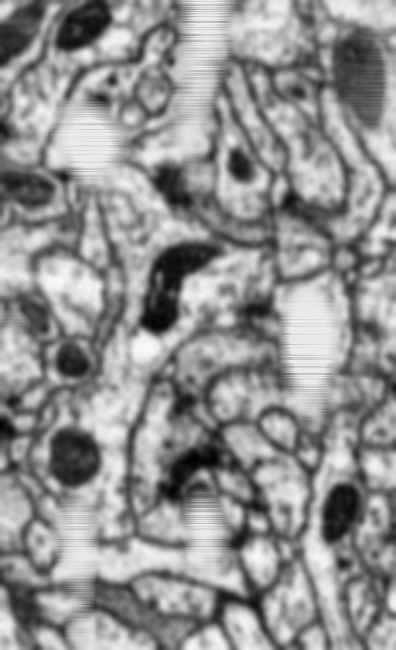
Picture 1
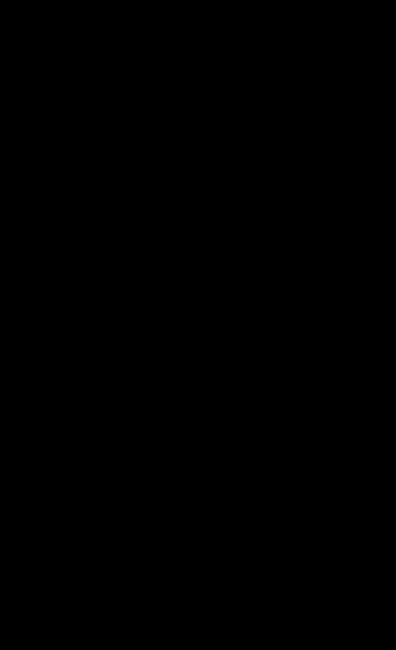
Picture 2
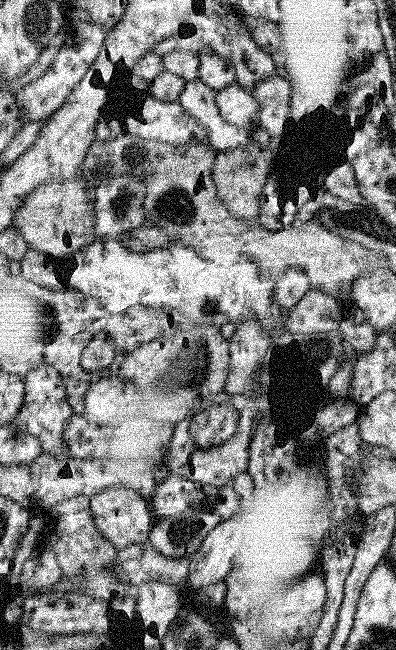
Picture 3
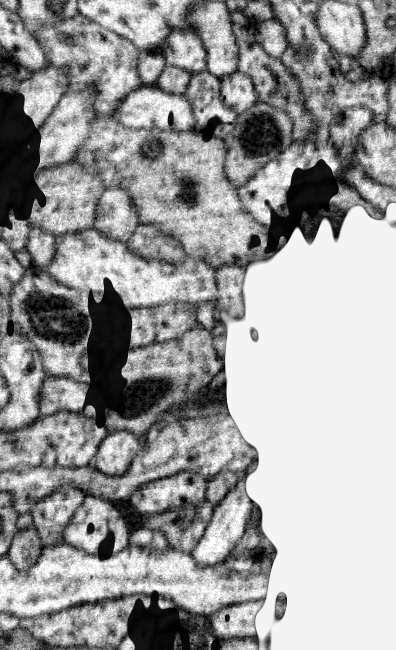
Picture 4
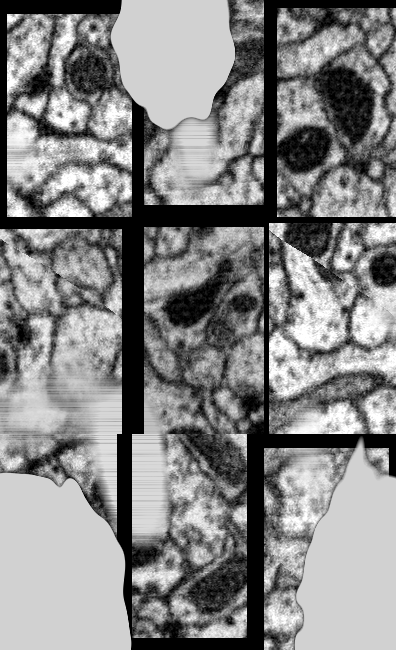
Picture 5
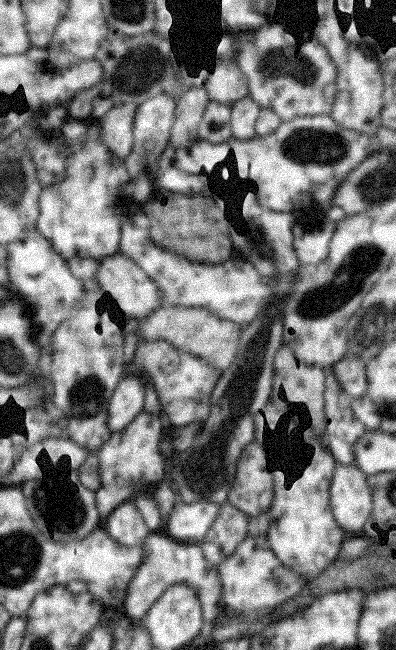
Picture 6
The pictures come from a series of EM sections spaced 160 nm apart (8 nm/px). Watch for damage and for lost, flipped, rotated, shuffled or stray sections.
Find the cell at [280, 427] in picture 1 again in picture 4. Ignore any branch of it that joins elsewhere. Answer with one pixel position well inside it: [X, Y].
[115, 457]

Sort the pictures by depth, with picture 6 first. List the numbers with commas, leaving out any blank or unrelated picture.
6, 5, 1, 3, 4

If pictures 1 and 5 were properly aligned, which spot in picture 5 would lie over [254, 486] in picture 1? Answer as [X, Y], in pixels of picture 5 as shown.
[30, 78]

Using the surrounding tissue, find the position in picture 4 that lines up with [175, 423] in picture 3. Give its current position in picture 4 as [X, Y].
[161, 429]

